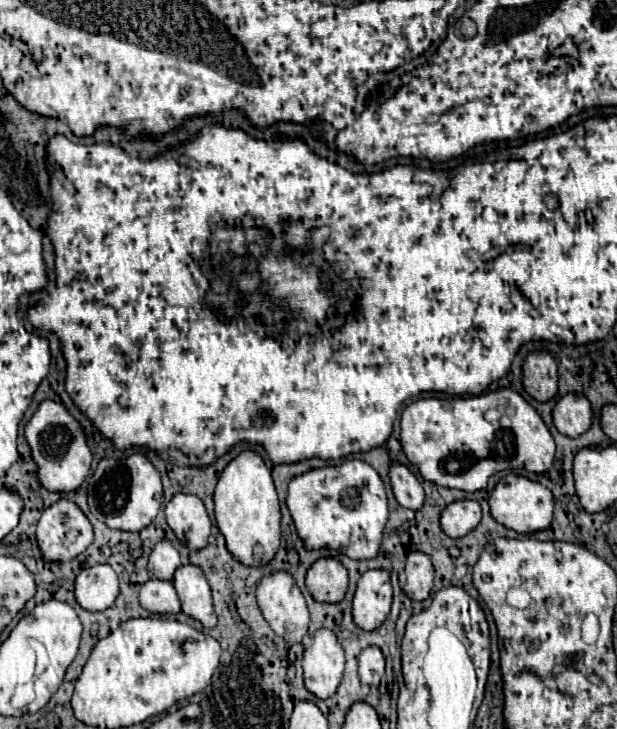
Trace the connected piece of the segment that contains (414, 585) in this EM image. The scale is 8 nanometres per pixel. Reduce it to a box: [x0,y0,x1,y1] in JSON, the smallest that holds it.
[404,551,434,601]

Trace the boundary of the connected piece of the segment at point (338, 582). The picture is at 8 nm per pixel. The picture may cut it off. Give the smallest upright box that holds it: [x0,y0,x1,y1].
[306,559,348,603]

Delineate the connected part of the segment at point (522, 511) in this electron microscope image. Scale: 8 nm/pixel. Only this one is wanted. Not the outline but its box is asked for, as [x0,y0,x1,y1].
[490,475,554,533]

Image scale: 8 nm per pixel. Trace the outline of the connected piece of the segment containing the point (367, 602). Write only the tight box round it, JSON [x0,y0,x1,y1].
[352,569,392,631]

